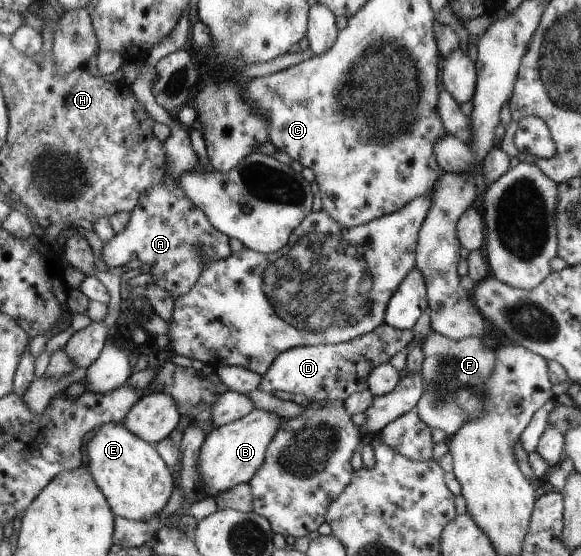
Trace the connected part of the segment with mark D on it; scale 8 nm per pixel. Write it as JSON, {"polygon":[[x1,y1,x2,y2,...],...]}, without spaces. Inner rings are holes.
{"polygon":[[383,323,378,329,371,330,361,337,348,342,321,344,321,346,297,346,285,350,275,358,274,363,263,374,261,388,263,392,272,393,277,390,295,394,303,394,310,401,346,400,351,394,367,390,370,375,380,365,389,363,397,352,403,351,414,338,411,329,397,330]]}

